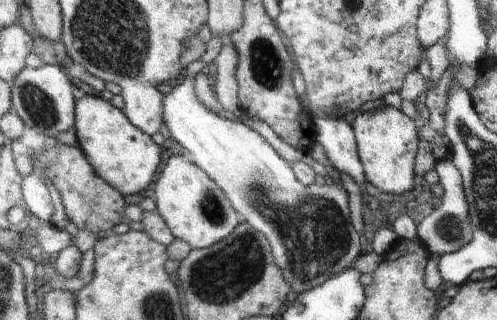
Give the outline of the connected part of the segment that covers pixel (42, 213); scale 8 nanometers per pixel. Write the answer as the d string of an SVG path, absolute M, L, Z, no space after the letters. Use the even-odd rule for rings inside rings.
M37 173L22 179L22 196L32 215L49 223L53 215L53 201L46 183Z

